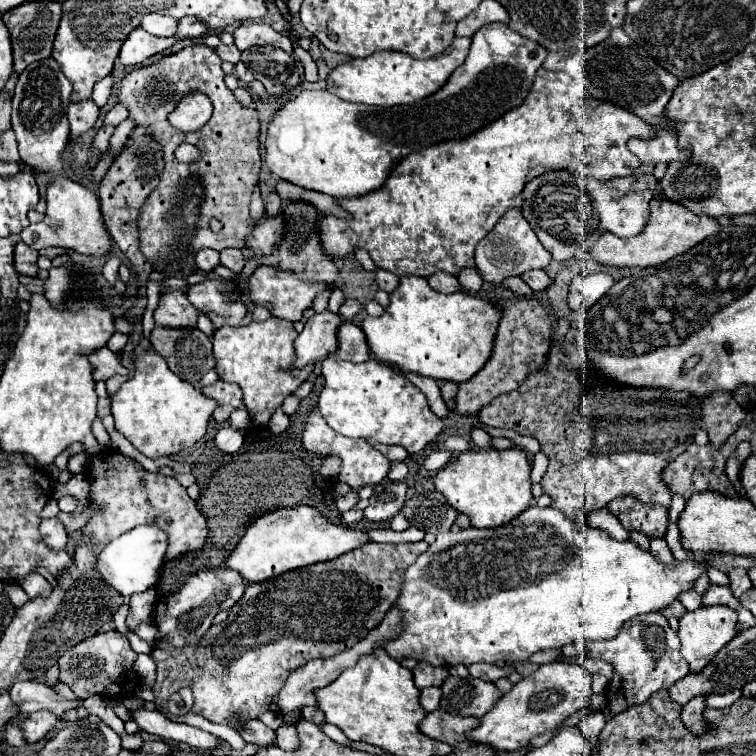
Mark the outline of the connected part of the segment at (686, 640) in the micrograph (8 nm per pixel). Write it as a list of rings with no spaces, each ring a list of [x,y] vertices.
[[[702,606],[694,612],[686,612],[680,618],[680,628],[678,628],[678,638],[682,642],[680,654],[690,664],[690,672],[700,672],[716,656],[716,652],[736,636],[738,632],[736,624],[738,624],[736,612],[724,606],[708,606],[708,608]]]

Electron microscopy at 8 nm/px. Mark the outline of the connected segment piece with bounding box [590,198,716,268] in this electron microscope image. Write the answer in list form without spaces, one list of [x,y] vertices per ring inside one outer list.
[[[654,198],[650,204],[650,218],[648,224],[644,228],[644,234],[632,238],[632,240],[620,240],[618,236],[606,234],[602,236],[590,250],[590,258],[600,262],[600,264],[610,264],[610,266],[638,266],[638,268],[646,268],[646,266],[656,266],[662,264],[686,250],[690,250],[692,246],[696,246],[698,242],[702,242],[706,236],[716,232],[716,220],[710,216],[696,216],[694,212],[688,212],[684,206],[674,204],[670,200],[658,200]]]

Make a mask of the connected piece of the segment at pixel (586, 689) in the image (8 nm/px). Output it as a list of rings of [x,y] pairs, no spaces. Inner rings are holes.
[[[550,662],[542,664],[534,674],[522,678],[514,688],[504,694],[490,712],[486,712],[478,728],[466,732],[466,738],[474,744],[486,744],[496,752],[514,752],[524,748],[530,738],[556,730],[570,714],[590,704],[592,686],[590,676],[580,664]]]

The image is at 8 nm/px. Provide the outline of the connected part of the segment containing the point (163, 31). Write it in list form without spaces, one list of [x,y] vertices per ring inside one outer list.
[[[146,14],[140,20],[140,28],[144,28],[148,34],[154,36],[172,36],[176,30],[178,20],[162,16],[162,14]]]

